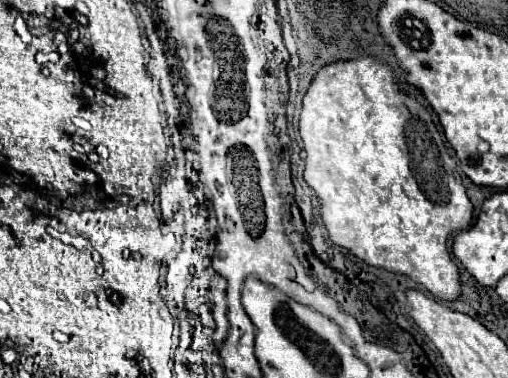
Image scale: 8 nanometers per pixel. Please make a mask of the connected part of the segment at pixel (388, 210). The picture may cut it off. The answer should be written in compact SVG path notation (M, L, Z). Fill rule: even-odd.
M362 56L362 58L352 60L352 62L334 62L334 64L322 68L318 72L318 76L314 78L314 82L308 88L308 94L304 96L298 132L300 132L300 138L304 142L304 152L306 152L304 180L316 192L316 196L320 200L320 218L322 218L322 224L326 226L326 230L328 230L328 236L330 236L332 244L350 250L356 258L360 258L362 262L366 262L370 266L408 276L410 280L422 284L432 296L436 296L440 300L450 300L450 302L458 300L460 298L460 270L458 270L456 264L452 264L452 256L448 252L448 242L456 232L470 226L470 222L472 222L472 202L466 196L466 190L462 186L462 178L454 176L456 174L456 162L454 162L454 158L450 154L450 148L446 144L446 136L442 132L442 126L438 124L438 116L430 108L430 104L422 96L412 94L402 84L396 84L392 80L392 70L386 64L380 64L372 56Z

